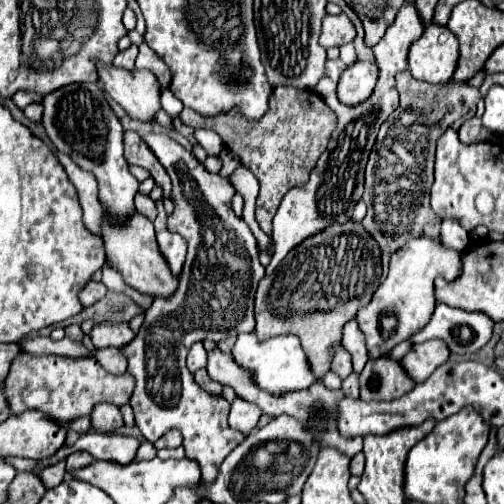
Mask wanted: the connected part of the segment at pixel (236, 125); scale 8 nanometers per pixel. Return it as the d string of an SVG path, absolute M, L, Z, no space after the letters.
M278 86L270 96L270 110L256 122L246 120L236 108L216 114L216 118L204 118L194 110L184 108L180 120L192 128L210 128L220 134L224 144L242 158L242 162L260 180L260 194L256 202L256 220L260 228L270 234L272 218L278 210L282 196L294 188L302 186L316 166L316 158L328 146L328 138L336 128L336 114L328 110L328 104L314 90L296 90L292 86Z

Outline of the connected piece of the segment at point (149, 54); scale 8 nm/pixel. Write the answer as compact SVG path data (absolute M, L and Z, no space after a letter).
M143 41L139 47L139 53L135 61L135 68L138 70L151 71L160 82L161 89L169 87L171 74L163 60Z

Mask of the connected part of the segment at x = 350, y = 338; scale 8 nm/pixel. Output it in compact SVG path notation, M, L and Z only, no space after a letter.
M352 318L352 322L348 326L344 326L344 334L342 334L342 344L346 346L346 350L352 354L352 360L354 360L354 370L360 372L368 360L368 354L366 354L366 346L364 346L364 336L362 332L358 330L358 324L356 320Z

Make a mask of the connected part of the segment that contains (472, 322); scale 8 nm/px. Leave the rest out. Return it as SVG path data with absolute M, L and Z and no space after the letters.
M438 302L430 322L410 340L418 344L432 338L440 338L448 344L450 352L472 354L490 340L492 326L494 322L480 312L458 310Z

